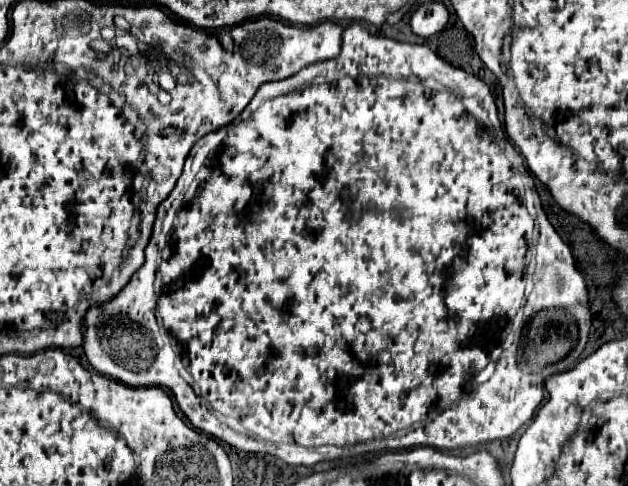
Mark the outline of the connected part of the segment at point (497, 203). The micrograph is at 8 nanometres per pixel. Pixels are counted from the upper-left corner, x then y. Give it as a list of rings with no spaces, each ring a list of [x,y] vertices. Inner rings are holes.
[[[351,23],[350,27],[346,27],[344,33],[342,33],[342,53],[338,55],[338,59],[330,59],[330,61],[320,61],[320,63],[314,63],[314,65],[308,65],[304,67],[300,73],[284,79],[284,81],[272,81],[272,83],[266,83],[262,85],[254,99],[248,103],[248,107],[232,121],[228,123],[226,127],[218,129],[216,133],[220,135],[222,133],[222,141],[218,141],[216,149],[212,149],[208,153],[208,147],[204,147],[204,153],[202,153],[202,147],[199,147],[196,155],[194,156],[194,165],[192,169],[186,169],[179,177],[175,188],[170,195],[159,205],[157,210],[156,219],[153,227],[154,233],[148,241],[148,247],[146,247],[146,261],[144,265],[130,277],[130,281],[110,299],[112,303],[124,303],[128,301],[128,317],[118,317],[118,345],[112,347],[112,305],[104,307],[102,303],[96,303],[94,307],[90,307],[84,315],[84,321],[82,321],[82,349],[90,361],[90,365],[102,373],[104,377],[110,377],[110,379],[116,379],[116,381],[122,381],[126,385],[160,385],[160,387],[168,387],[172,393],[174,393],[174,399],[180,407],[180,411],[186,415],[186,419],[192,423],[192,427],[204,431],[204,433],[210,433],[214,437],[218,437],[220,441],[228,443],[228,445],[234,445],[236,449],[242,449],[242,451],[252,451],[252,453],[268,453],[268,455],[276,455],[280,457],[282,461],[290,463],[290,465],[314,465],[321,461],[337,461],[338,459],[345,459],[355,455],[365,455],[367,453],[376,453],[381,451],[390,450],[403,450],[409,447],[425,445],[430,447],[438,447],[438,449],[458,449],[458,447],[476,447],[476,445],[482,445],[482,443],[488,443],[490,441],[506,439],[506,437],[512,437],[526,421],[531,421],[534,417],[534,411],[536,407],[542,403],[544,399],[544,381],[548,375],[542,375],[544,369],[548,371],[554,371],[554,373],[560,373],[560,371],[566,371],[566,369],[572,369],[576,365],[576,359],[580,357],[584,345],[586,345],[586,339],[588,339],[588,329],[590,329],[590,309],[588,309],[588,299],[586,299],[586,283],[584,283],[584,277],[580,275],[580,271],[576,269],[576,263],[574,263],[574,257],[572,257],[572,251],[570,247],[566,245],[566,242],[556,232],[550,221],[548,220],[547,213],[545,212],[540,197],[535,189],[535,184],[532,183],[534,178],[528,171],[524,169],[524,159],[522,155],[519,155],[517,148],[511,143],[509,138],[505,136],[503,124],[500,122],[498,116],[498,109],[495,103],[495,97],[492,93],[490,86],[484,81],[474,76],[473,74],[464,73],[463,69],[452,67],[448,63],[444,63],[444,59],[440,59],[428,45],[418,45],[418,43],[400,43],[400,41],[394,41],[394,39],[388,39],[388,37],[376,37],[371,35],[366,28],[360,23]],[[181,191],[186,191],[186,195],[180,195]],[[534,199],[540,201],[540,207],[538,207],[538,215],[540,215],[540,227],[538,227],[538,239],[534,239],[534,217],[530,215],[528,211],[528,203],[534,203]],[[167,213],[174,213],[176,219],[172,219],[172,229],[170,233],[166,235],[166,247],[162,249],[162,276],[161,276],[161,287],[162,289],[162,319],[164,319],[163,331],[170,334],[170,337],[176,341],[178,345],[178,359],[172,357],[168,353],[168,357],[158,357],[160,353],[160,325],[156,321],[156,293],[154,293],[155,283],[154,275],[156,275],[156,255],[158,255],[158,237],[160,237],[160,227],[163,228]],[[574,321],[576,321],[576,327],[578,327],[578,333],[576,333],[576,346],[574,348],[574,341],[572,341],[572,347],[570,347],[570,329],[574,327]],[[568,351],[575,351],[576,359],[564,359],[568,355]]]

